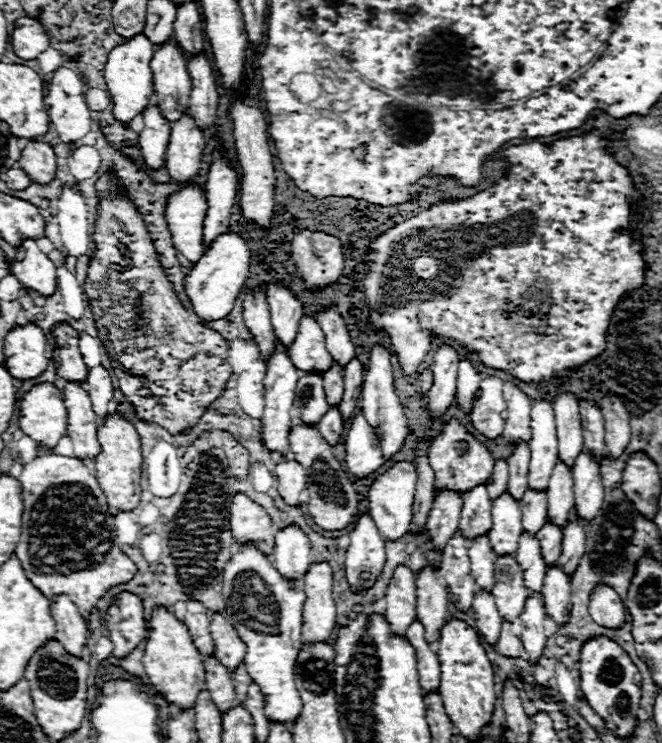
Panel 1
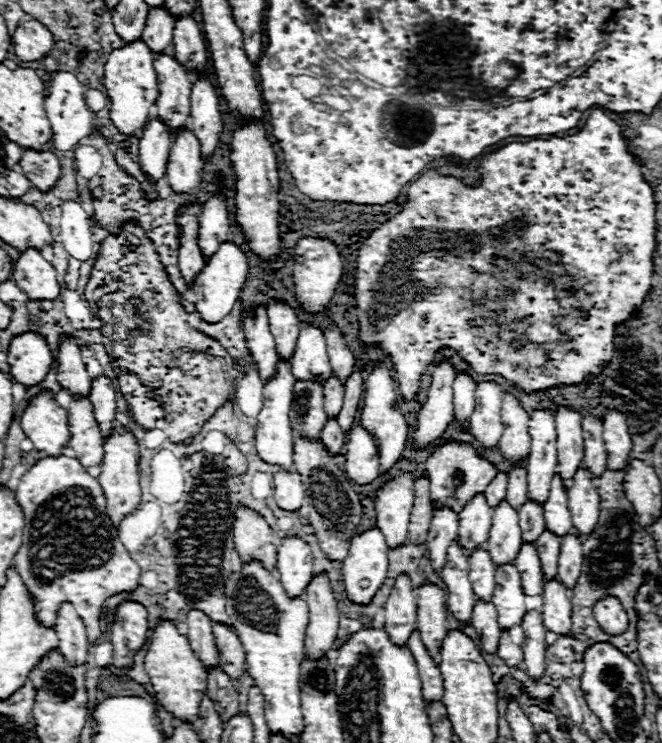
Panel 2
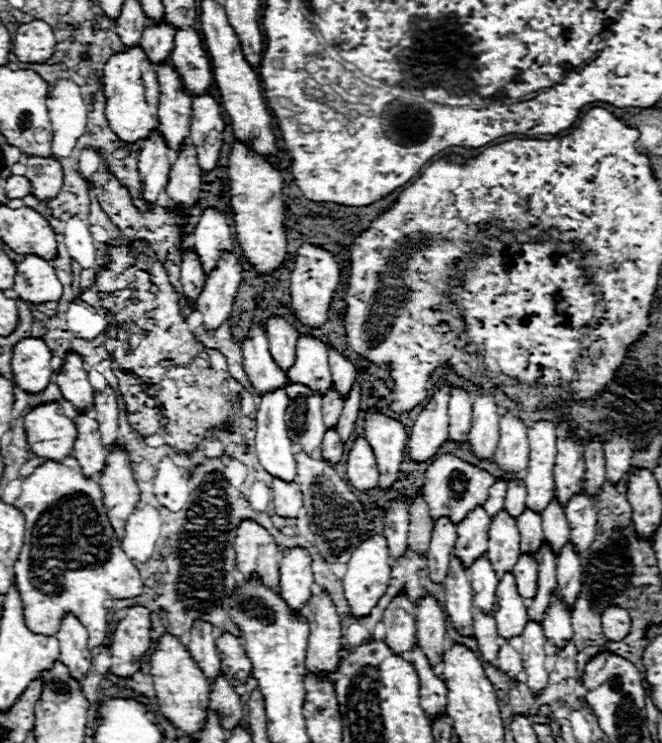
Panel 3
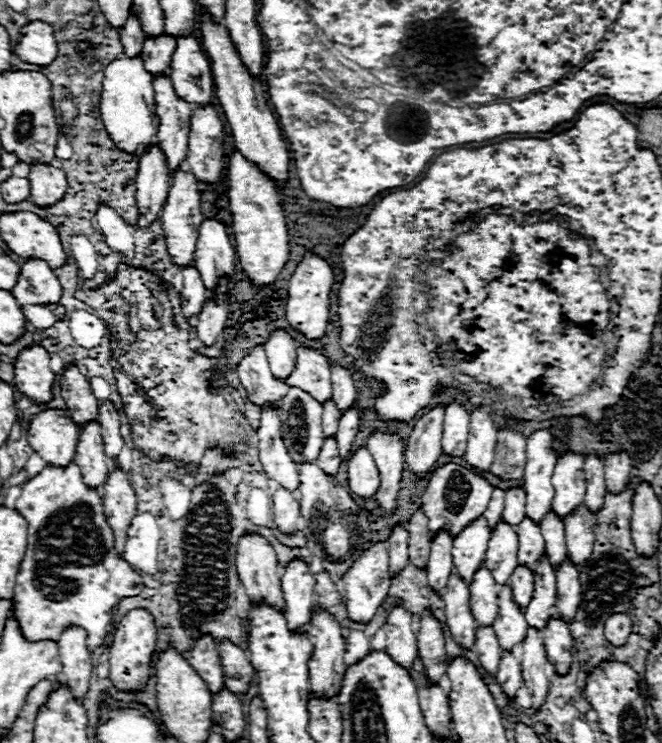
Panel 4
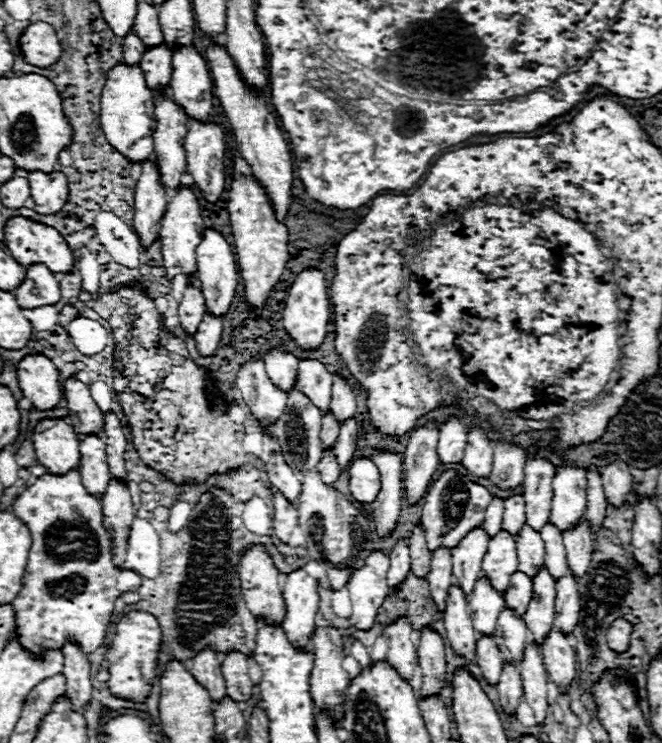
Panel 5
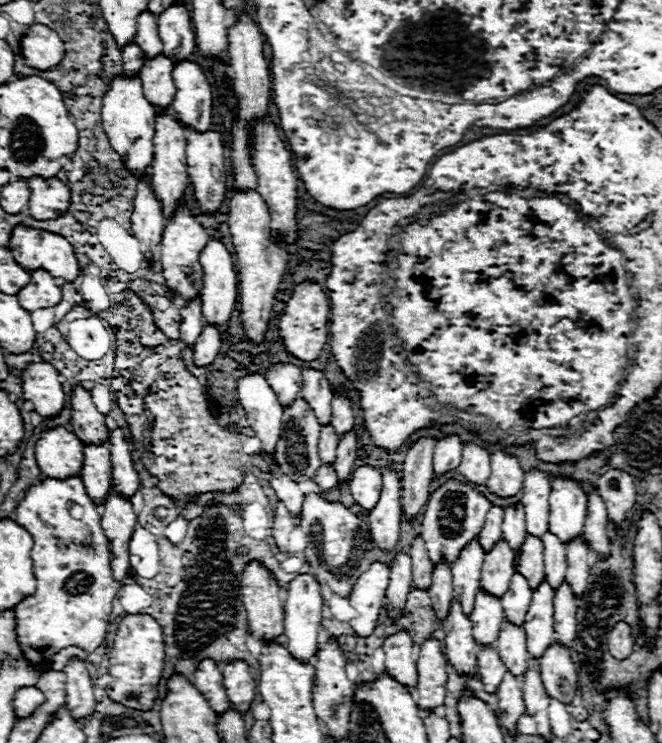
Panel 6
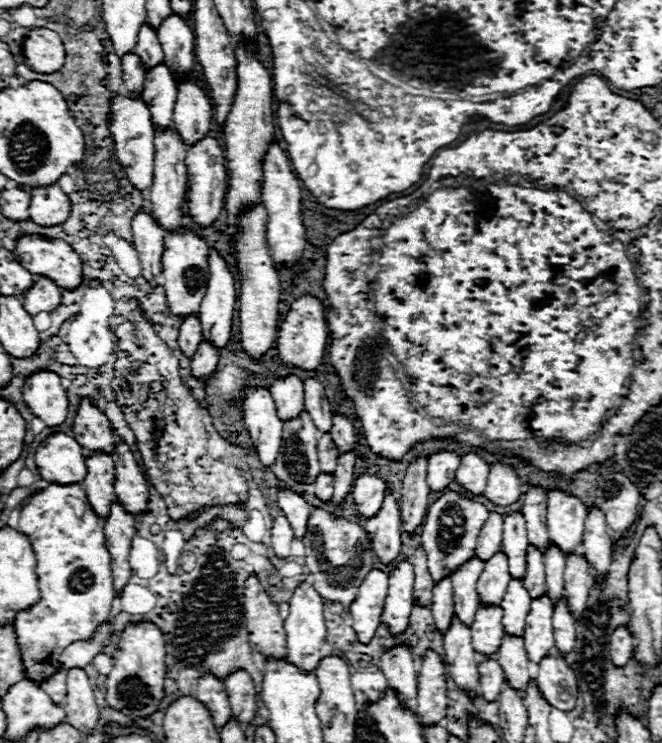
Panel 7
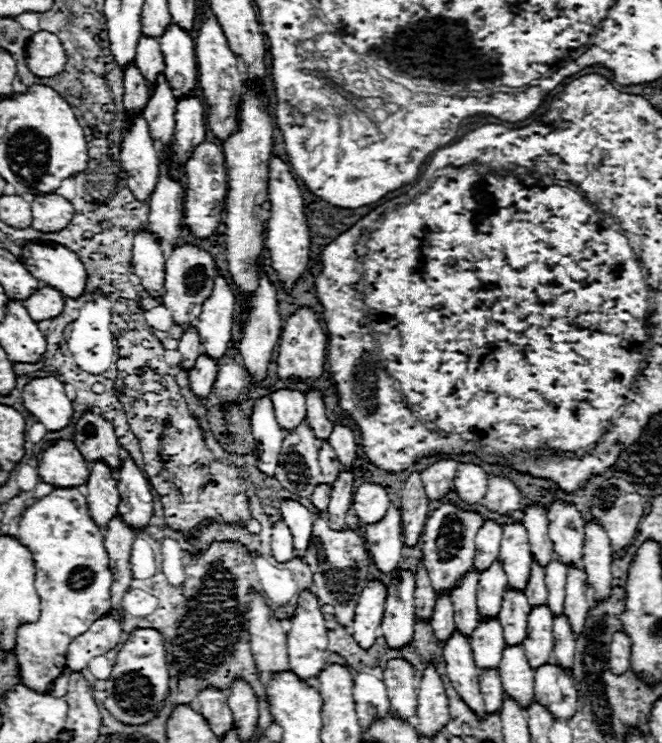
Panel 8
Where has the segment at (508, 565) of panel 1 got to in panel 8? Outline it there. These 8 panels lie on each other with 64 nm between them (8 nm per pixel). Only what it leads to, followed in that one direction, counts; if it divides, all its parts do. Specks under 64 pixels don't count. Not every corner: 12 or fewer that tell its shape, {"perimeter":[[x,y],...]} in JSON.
{"perimeter":[[506,646],[500,682],[528,710],[534,702],[534,670],[522,646]]}

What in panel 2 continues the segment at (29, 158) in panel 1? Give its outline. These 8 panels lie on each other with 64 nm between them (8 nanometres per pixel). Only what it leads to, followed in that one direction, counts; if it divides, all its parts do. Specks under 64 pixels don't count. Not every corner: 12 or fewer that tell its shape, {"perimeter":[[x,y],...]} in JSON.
{"perimeter":[[24,150],[20,166],[40,192],[60,180],[58,156]]}

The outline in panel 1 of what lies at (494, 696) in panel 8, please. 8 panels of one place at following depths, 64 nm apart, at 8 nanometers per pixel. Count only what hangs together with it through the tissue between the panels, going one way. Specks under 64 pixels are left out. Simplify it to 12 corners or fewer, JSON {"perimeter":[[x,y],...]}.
{"perimeter":[[476,592],[470,616],[496,648],[502,616],[492,594]]}

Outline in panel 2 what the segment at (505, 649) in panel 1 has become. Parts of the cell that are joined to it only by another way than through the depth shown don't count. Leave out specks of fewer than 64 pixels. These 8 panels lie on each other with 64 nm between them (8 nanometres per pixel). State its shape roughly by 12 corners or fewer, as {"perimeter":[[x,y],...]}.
{"perimeter":[[502,632],[496,654],[508,668],[520,666],[524,658],[520,646]]}

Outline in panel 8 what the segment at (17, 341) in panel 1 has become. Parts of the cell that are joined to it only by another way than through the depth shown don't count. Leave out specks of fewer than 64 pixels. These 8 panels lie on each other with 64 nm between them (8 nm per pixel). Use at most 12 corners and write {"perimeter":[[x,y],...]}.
{"perimeter":[[32,380],[22,398],[48,432],[66,428],[74,408],[64,384]]}

